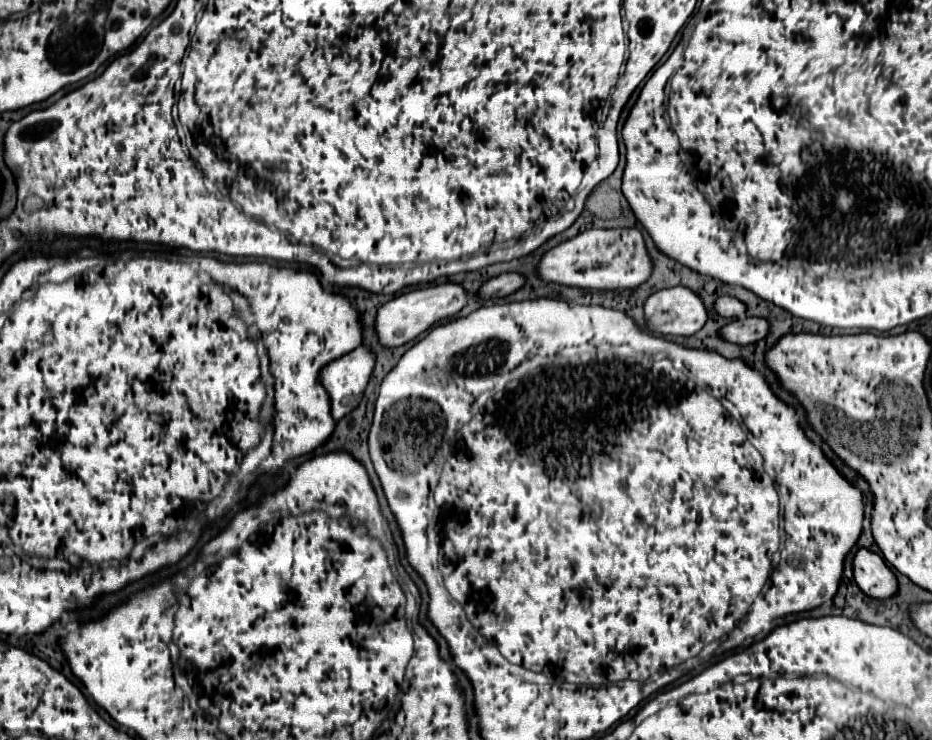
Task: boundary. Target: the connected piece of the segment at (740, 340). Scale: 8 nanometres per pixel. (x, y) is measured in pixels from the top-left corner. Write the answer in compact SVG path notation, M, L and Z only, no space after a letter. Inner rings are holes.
M745 318L745 320L731 320L727 322L721 330L719 336L725 342L733 342L733 344L753 344L757 340L761 340L767 334L769 324L763 318Z

